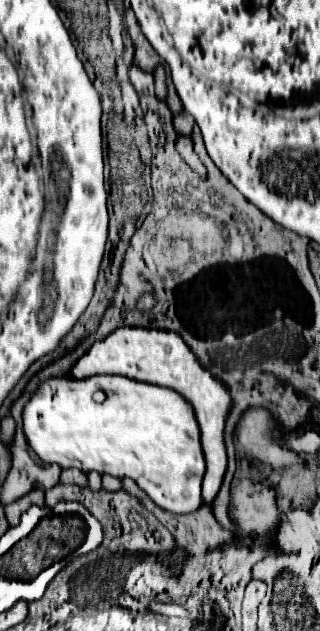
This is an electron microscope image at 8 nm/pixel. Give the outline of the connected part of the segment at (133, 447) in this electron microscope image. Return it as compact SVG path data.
M97 374L83 380L51 378L39 386L25 406L23 424L27 442L47 464L55 462L61 468L73 466L83 472L97 470L99 474L111 474L115 478L127 476L135 480L159 508L173 514L189 514L203 504L201 480L205 474L205 458L199 424L189 400L171 388L115 374Z

